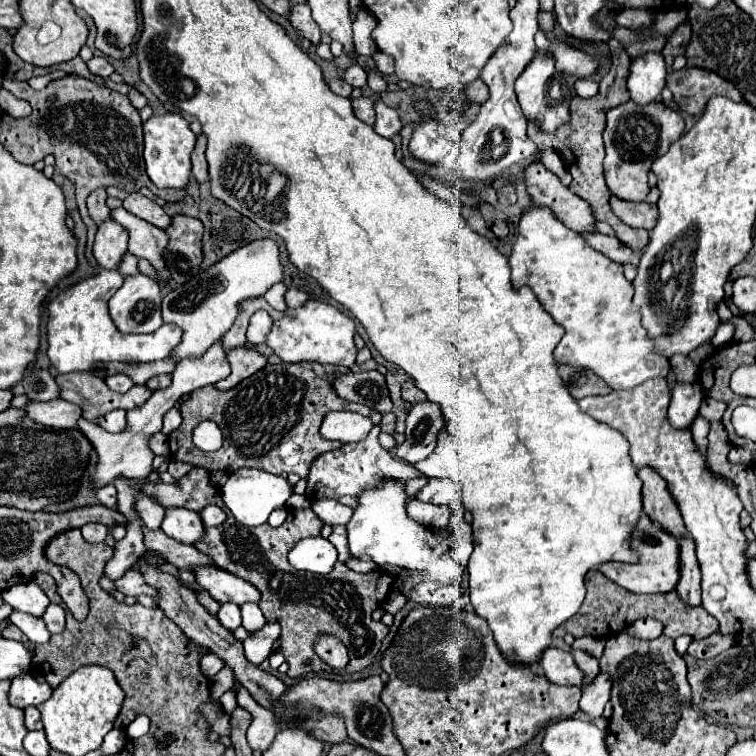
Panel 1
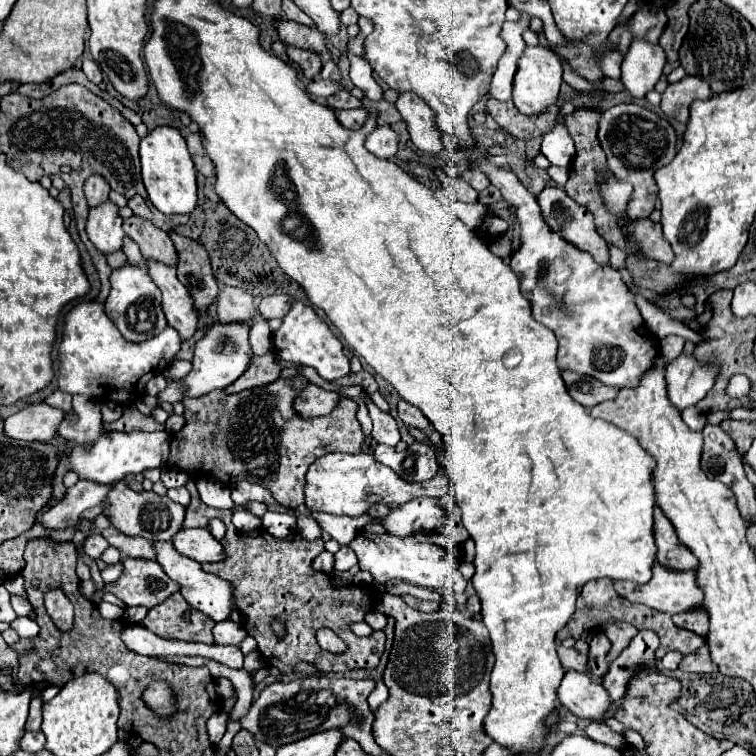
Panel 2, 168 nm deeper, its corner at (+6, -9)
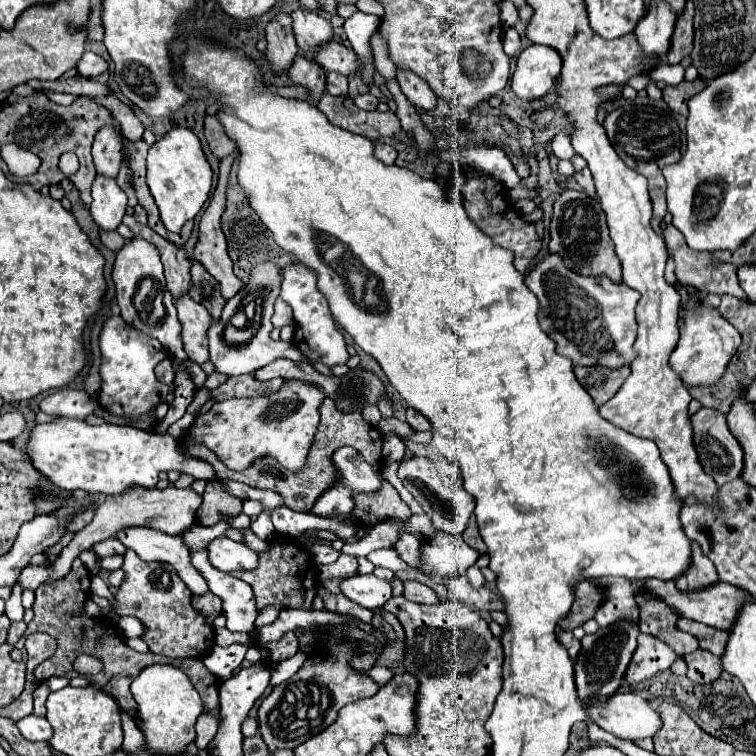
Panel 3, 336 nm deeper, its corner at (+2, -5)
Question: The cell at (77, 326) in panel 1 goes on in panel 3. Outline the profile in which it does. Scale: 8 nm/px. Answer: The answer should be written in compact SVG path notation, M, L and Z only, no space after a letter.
M111 316L105 320L101 334L99 334L99 350L101 350L101 366L99 366L99 376L101 376L101 392L99 392L99 404L111 412L111 414L125 414L131 418L139 418L137 428L147 430L153 420L147 420L145 414L161 404L163 396L167 394L167 386L161 384L155 378L155 366L165 358L165 350L159 340L149 338L143 332L137 332L129 324L123 322L121 316Z

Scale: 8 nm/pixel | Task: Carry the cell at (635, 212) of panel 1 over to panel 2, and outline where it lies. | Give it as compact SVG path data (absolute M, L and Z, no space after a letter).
M649 218L647 220L635 220L627 226L627 230L633 234L635 240L639 240L647 258L653 258L653 260L663 262L663 264L671 264L675 260L671 244L665 240L659 224L651 222Z

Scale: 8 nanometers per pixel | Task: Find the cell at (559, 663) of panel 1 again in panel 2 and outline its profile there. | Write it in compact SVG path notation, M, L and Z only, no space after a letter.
M573 670L565 674L559 686L559 700L571 714L589 722L605 722L611 708L611 700L603 684Z

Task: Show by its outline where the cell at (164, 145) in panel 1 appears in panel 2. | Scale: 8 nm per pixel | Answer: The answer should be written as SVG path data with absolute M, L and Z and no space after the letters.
M159 126L141 140L141 176L151 204L165 216L191 214L197 206L197 172L189 156L187 142L179 130L171 126Z

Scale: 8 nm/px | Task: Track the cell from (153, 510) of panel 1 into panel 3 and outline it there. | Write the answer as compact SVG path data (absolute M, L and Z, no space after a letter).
M131 486L131 490L117 494L117 496L105 496L105 500L97 506L93 520L75 534L75 538L71 540L71 544L57 556L55 562L49 562L49 566L33 566L27 564L21 574L19 574L19 586L21 590L36 590L41 582L49 582L49 580L59 580L63 578L69 570L71 570L71 562L79 556L81 550L91 550L93 544L105 540L105 538L113 538L117 536L119 530L125 530L127 526L147 526L147 528L155 528L167 534L185 534L193 524L195 524L195 512L201 506L201 496L195 494L191 488L179 490L175 486L167 486L165 490L159 488L151 488L151 490L143 490L143 486Z

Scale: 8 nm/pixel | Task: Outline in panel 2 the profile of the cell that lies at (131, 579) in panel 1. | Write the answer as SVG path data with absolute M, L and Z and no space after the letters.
M123 558L121 578L109 584L109 592L123 600L127 608L145 606L147 610L161 604L177 590L175 582L167 578L157 562L143 558Z

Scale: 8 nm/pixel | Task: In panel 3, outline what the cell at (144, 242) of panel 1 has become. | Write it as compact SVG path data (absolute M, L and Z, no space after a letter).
M189 292L179 296L175 300L175 308L181 322L181 338L183 338L183 350L191 360L197 364L203 364L209 360L207 350L207 330L211 326L211 316L205 310L205 306L197 304Z

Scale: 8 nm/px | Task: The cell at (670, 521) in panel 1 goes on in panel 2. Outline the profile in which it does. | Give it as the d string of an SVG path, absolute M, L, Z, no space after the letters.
M655 508L655 542L657 542L657 562L669 570L685 572L685 570L697 570L699 560L683 546L675 534L675 528L665 518L665 514Z

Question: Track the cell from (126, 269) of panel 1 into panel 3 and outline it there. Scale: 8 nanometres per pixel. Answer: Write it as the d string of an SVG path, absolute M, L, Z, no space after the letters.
M101 232L101 242L113 252L119 252L125 246L125 238L121 238L117 232Z

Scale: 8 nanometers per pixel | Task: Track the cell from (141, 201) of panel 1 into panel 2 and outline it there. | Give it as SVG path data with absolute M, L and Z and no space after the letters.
M131 216L123 220L123 230L129 238L133 238L141 246L141 254L145 260L177 266L177 250L173 240L159 228L155 228L151 222L139 216Z

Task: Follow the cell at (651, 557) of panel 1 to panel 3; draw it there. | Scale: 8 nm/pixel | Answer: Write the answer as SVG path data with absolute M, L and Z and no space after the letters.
M647 578L647 586L651 586L651 596L655 596L655 598L663 600L665 604L669 604L671 608L679 610L679 616L685 616L685 618L691 618L695 622L703 622L707 626L715 626L721 630L731 628L739 606L747 598L741 588L731 586L727 582L715 582L715 586L707 586L707 590L689 590L689 592L679 590L675 586L675 582L663 582L663 580L651 580L651 578Z

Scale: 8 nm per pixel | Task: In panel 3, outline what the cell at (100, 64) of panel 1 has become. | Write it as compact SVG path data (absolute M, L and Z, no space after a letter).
M85 50L83 58L77 62L77 70L83 76L93 76L95 78L95 76L107 72L107 62L99 54L95 54L91 50Z

